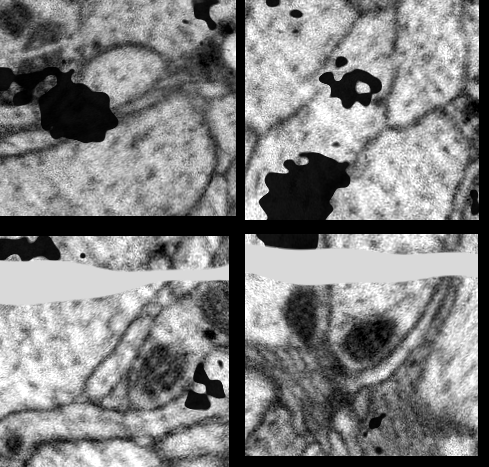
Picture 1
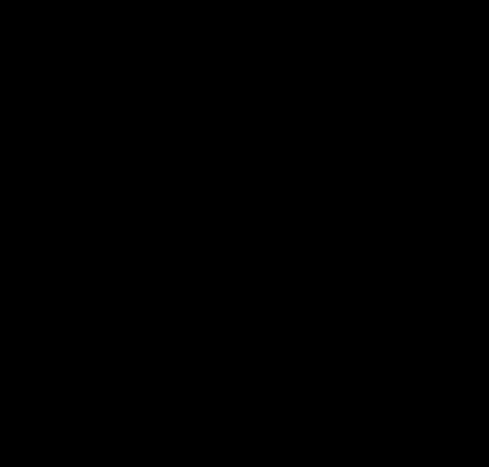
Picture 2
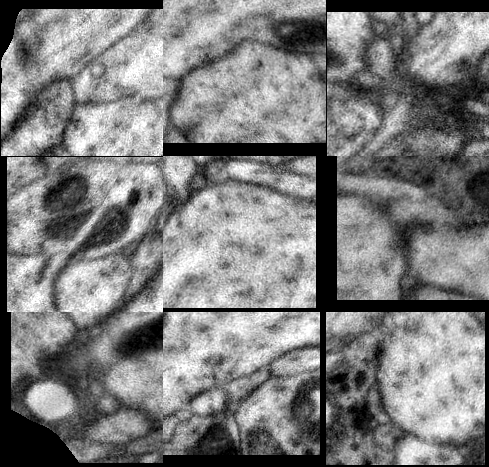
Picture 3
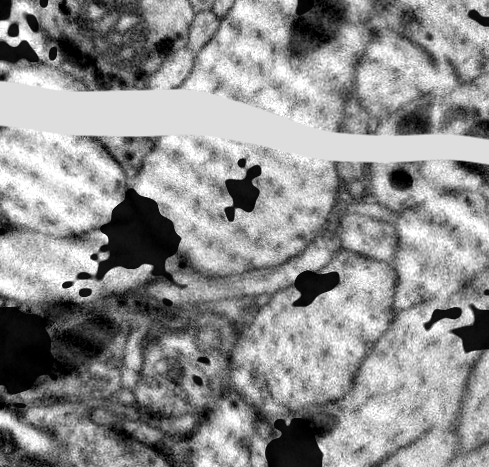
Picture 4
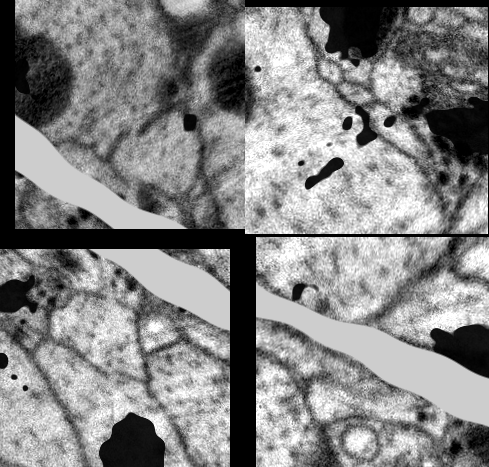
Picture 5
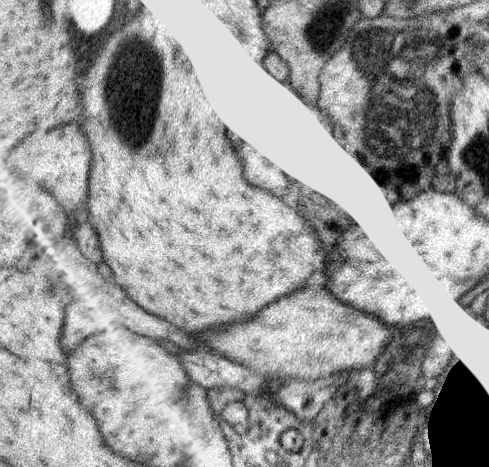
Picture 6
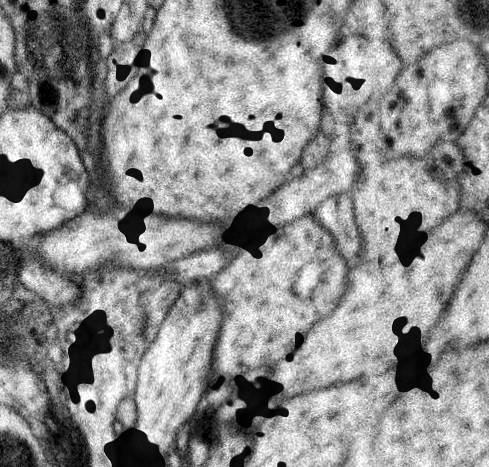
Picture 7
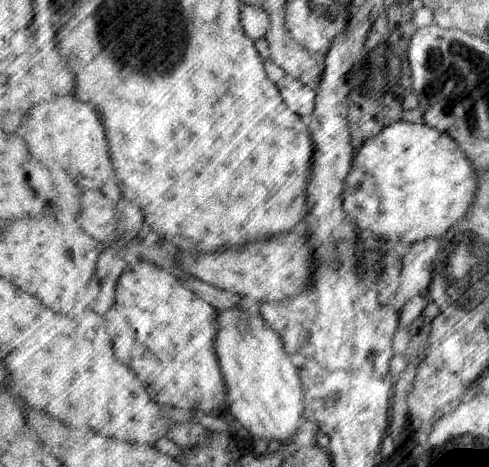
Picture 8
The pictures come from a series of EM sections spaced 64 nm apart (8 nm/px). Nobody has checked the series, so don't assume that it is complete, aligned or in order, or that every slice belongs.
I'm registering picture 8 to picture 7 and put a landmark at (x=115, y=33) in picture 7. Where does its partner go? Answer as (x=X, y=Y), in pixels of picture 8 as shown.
(x=306, y=66)

